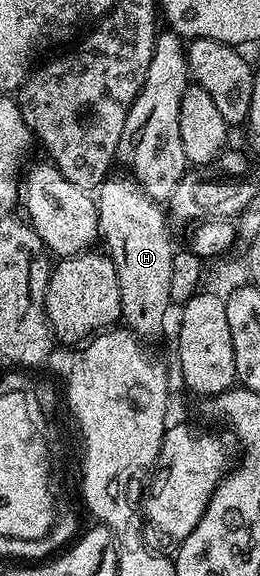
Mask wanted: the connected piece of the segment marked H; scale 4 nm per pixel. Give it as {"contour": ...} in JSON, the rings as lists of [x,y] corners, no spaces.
{"contour":[[[109,176],[98,188],[95,195],[100,238],[103,249],[111,258],[114,268],[118,272],[118,288],[120,289],[120,317],[123,325],[131,330],[137,338],[149,340],[156,338],[164,330],[164,321],[168,318],[168,306],[173,305],[170,296],[170,264],[174,253],[172,234],[168,231],[169,217],[161,203],[152,199],[135,177],[115,178]]]}

